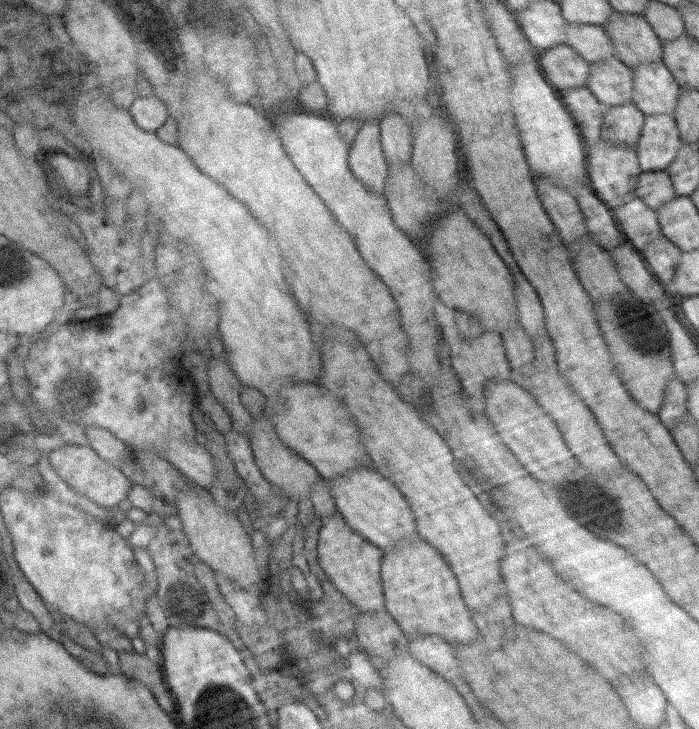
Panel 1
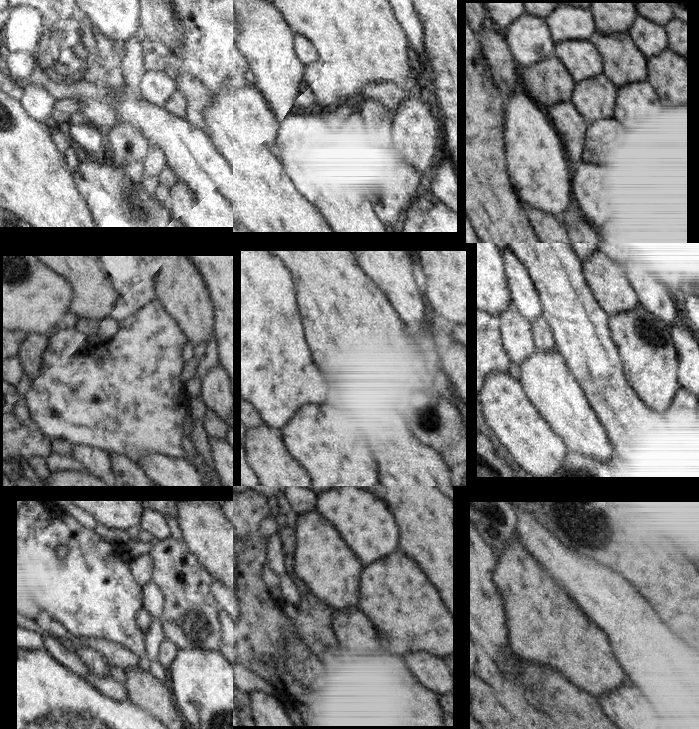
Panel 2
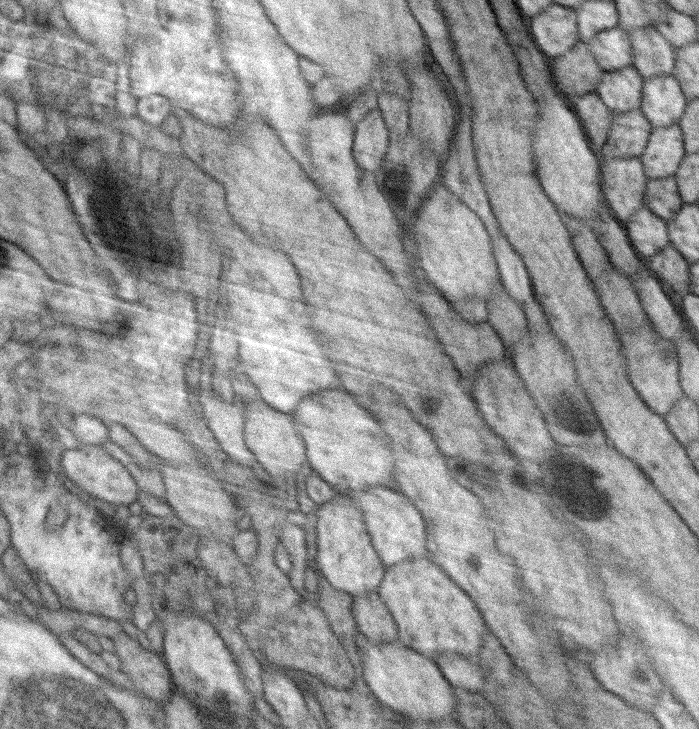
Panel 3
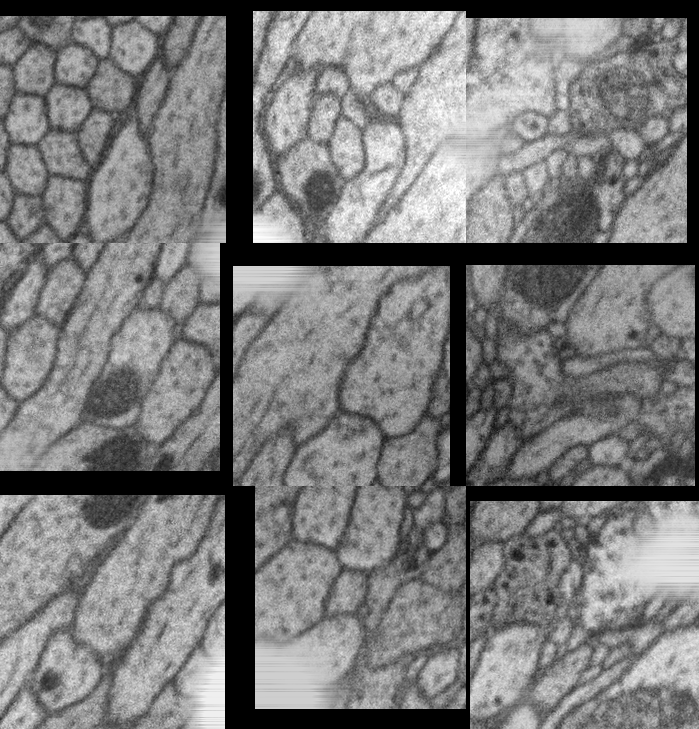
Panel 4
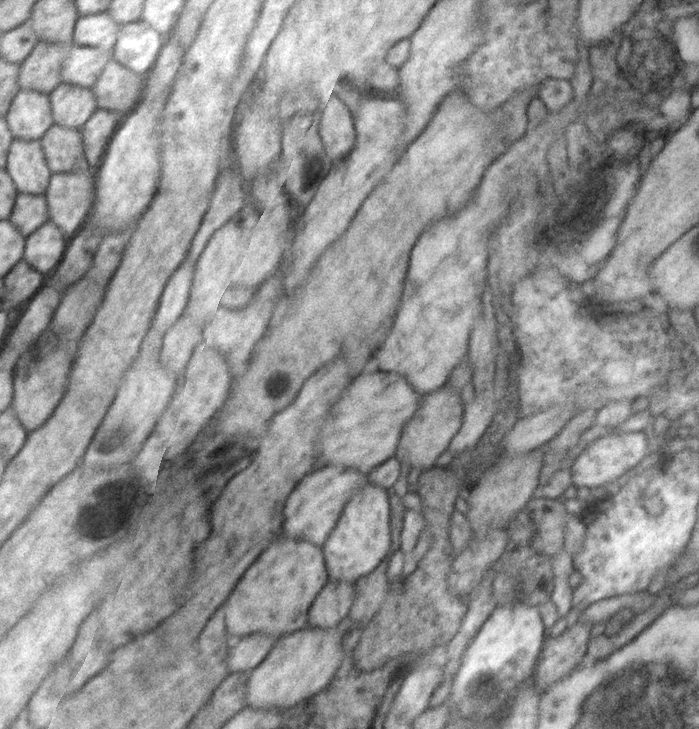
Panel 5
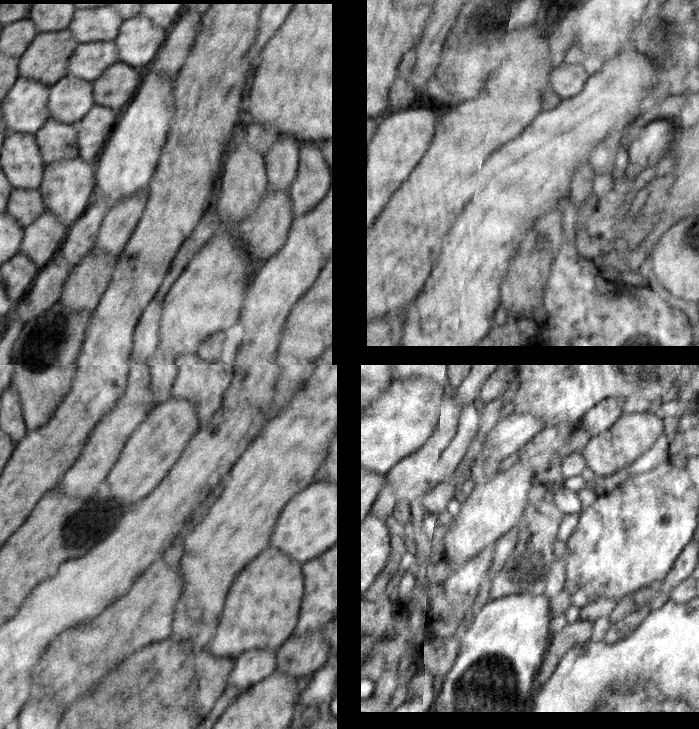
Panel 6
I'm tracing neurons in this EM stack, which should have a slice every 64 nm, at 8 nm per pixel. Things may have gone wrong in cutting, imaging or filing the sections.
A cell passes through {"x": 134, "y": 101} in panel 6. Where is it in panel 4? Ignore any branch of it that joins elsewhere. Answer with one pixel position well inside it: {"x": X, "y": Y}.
{"x": 119, "y": 189}

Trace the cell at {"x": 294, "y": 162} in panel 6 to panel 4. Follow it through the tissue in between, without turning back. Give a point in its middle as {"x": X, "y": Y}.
{"x": 327, "y": 108}

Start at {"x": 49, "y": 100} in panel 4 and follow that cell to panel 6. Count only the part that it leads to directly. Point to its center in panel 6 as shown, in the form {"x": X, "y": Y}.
{"x": 71, "y": 98}

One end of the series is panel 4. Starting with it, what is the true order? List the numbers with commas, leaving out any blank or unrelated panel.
4, 3, 5, 2, 1, 6

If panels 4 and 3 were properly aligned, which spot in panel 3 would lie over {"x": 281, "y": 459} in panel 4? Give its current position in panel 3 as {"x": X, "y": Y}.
{"x": 401, "y": 436}

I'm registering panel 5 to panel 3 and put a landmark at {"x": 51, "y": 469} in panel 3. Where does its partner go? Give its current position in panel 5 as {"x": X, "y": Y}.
{"x": 655, "y": 452}

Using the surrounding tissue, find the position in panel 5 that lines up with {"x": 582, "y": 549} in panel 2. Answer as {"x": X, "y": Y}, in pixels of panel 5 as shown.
{"x": 103, "y": 541}

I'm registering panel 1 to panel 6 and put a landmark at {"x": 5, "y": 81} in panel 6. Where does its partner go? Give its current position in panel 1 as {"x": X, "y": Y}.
{"x": 673, "y": 62}

